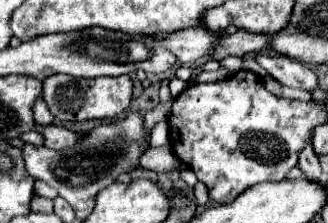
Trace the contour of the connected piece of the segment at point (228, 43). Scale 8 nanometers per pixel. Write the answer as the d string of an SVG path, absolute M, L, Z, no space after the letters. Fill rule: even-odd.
M238 29L234 35L224 35L220 39L220 49L216 49L216 61L222 61L228 55L244 57L244 53L258 53L264 51L270 53L270 35L262 33L248 33L244 29Z

